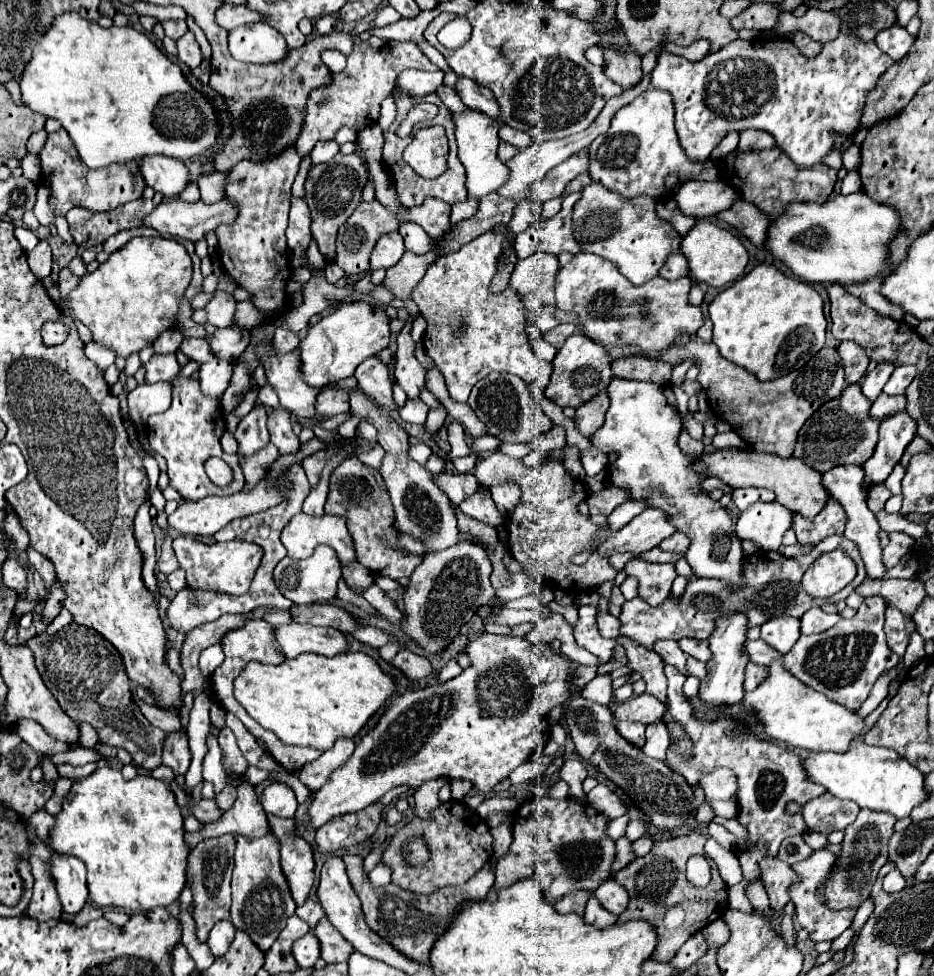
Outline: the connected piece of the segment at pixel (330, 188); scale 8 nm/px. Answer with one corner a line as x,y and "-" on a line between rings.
336,154
328,164
312,166
306,178
306,202
312,212
312,234
318,242
320,252
330,262
336,258
336,232
338,228
348,220
352,210
362,200
362,190
368,180
368,170
364,164
364,158
358,154

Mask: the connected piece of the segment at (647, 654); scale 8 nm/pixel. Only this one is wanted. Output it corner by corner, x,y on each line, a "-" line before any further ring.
620,636
618,642
626,648
626,656
628,656
628,668
632,672
638,672
642,676
642,680
646,682
646,692
650,692
652,696
656,696
658,700
664,702
664,690
666,690
666,678
664,678
664,660
660,658
660,654
656,654
654,650
640,650
640,646
632,646
632,642
628,642
628,638

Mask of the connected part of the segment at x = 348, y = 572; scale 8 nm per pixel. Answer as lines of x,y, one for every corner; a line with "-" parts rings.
358,562
352,564
350,568
342,568
342,576
348,582
348,586
358,594
360,594
360,590
364,590
366,586
370,586
374,582
374,574

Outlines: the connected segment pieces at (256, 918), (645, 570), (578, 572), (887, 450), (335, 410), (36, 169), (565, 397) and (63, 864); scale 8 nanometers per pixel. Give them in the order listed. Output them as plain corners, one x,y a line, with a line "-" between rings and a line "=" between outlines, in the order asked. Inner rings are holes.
266,834
264,838
256,840
236,836
236,842
238,846
234,854
230,920
236,928
244,930
262,952
268,952
268,948
276,942
280,930
286,926
286,920
294,914
296,904
280,870
280,854
274,834
=
638,556
624,566
624,572
628,578
638,580
638,596
650,606
658,606
670,596
672,582
678,576
674,564
652,564
=
496,450
478,462
476,478
482,486
496,486
496,482
512,480
522,490
522,498
508,520
508,544
512,556
528,573
538,573
540,578
552,580
558,584
558,588
568,592
592,590
592,584
604,584
616,578
618,570
610,566
608,558
598,554
600,542
608,540
612,532
584,520
584,516
578,512
578,504
586,500
586,488
580,480
574,480
564,470
562,462
544,458
540,468
528,468
522,464
522,460
510,458
-
588,546
594,548
590,558
584,564
574,564
572,556
584,552
=
904,412
886,418
880,424
880,440
874,454
862,464
864,468
864,488
868,490
874,484
882,484
892,468
900,462
904,448
916,436
916,422
=
326,388
316,398
316,414
322,418
332,418
332,416
348,412
348,410
350,410
350,404
348,404
346,392
=
27,153
21,160
23,176
31,182
37,183
42,175
41,165
38,155
=
572,334
566,338
564,346
556,354
554,362
554,372
552,380
546,388
546,398
552,400
558,406
570,406
570,408
580,408
584,402
592,400
598,392
602,392
608,382
612,380
610,372
610,356
606,350
600,350
590,338
584,338
584,334
=
52,852
50,868
56,878
56,890
62,902
62,910
68,914
78,914
88,900
84,862
68,854

